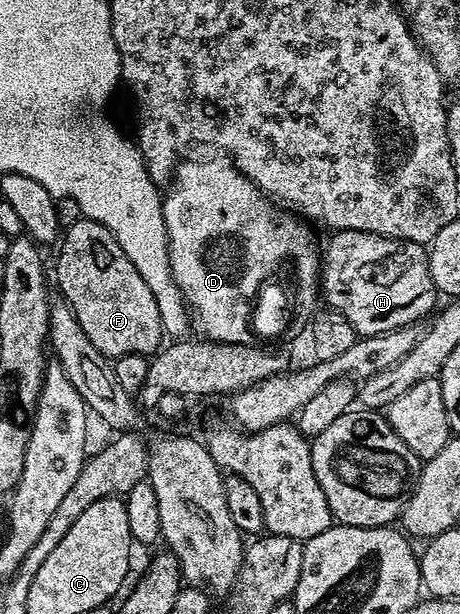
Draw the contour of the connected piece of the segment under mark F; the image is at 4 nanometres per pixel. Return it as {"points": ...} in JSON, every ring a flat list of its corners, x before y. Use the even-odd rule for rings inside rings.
{"points":[[81,219,63,230,59,245,56,281,64,292,61,293,63,300,72,306,78,323,82,323,82,331,86,331,86,336,90,338,90,343,94,343,94,347,98,347,98,351,102,351,102,355,109,359,139,353,155,354,161,348,166,334,162,327,162,319,158,315,158,303,154,303,154,291,150,291,150,287,146,287,146,282,142,280,142,275,134,271,134,263,126,259,126,251,118,247,114,235,96,221]]}

